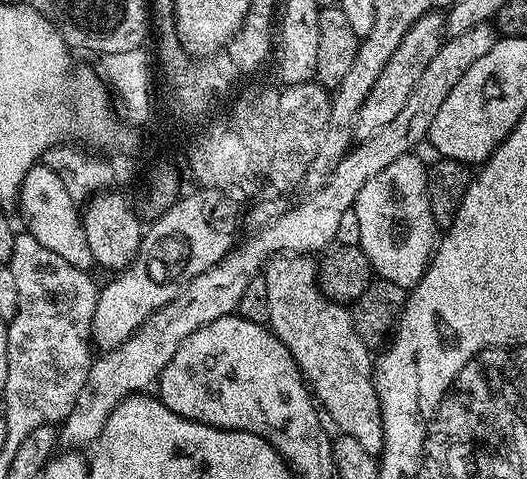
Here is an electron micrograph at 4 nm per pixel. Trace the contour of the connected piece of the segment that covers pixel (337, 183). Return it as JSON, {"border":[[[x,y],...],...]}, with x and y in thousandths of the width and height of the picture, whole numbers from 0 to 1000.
{"border":[[[928,46],[903,50],[869,75],[852,75],[837,94],[833,113],[818,121],[810,146],[803,146],[803,163],[787,171],[787,188],[780,188],[780,205],[772,205],[765,232],[746,253],[734,255],[719,280],[664,307],[662,319],[647,332],[643,347],[636,347],[628,372],[620,372],[607,397],[581,407],[581,418],[560,428],[550,443],[548,436],[535,441],[526,457],[480,489],[459,518],[444,516],[389,570],[362,580],[332,622],[279,662],[228,724],[186,741],[169,768],[165,797],[157,797],[150,814],[150,831],[142,831],[142,848],[114,887],[114,925],[139,939],[159,937],[159,927],[175,929],[188,914],[195,889],[203,889],[203,873],[211,873],[218,848],[245,827],[273,820],[296,804],[317,756],[332,747],[332,731],[347,722],[353,706],[393,681],[393,672],[448,653],[469,589],[501,562],[512,539],[528,530],[602,530],[602,524],[622,520],[639,499],[651,447],[666,441],[681,397],[689,397],[689,380],[712,372],[712,363],[742,347],[750,330],[778,324],[789,311],[784,307],[812,286],[818,255],[825,255],[825,238],[833,238],[833,221],[841,221],[863,171],[871,171],[871,163],[879,163],[879,154],[886,154],[886,146],[894,146],[894,138],[901,138],[901,129],[909,129],[909,121],[917,121],[945,81],[941,56]]]}

